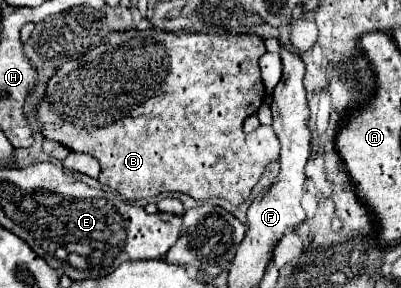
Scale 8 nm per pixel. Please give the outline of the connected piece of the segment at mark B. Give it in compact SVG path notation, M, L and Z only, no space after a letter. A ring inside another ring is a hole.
M156 29L112 31L102 45L78 59L70 59L50 79L44 103L38 107L40 131L46 139L54 139L70 151L96 157L100 161L98 181L130 201L180 191L198 201L220 197L238 207L280 155L280 143L272 129L264 141L242 131L246 117L254 115L266 97L258 67L264 53L264 39L258 35L210 37Z

